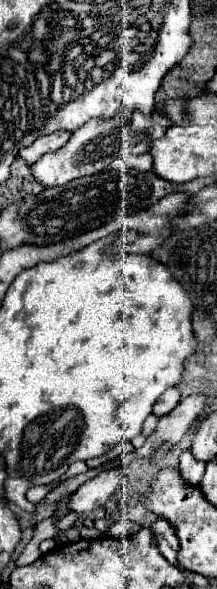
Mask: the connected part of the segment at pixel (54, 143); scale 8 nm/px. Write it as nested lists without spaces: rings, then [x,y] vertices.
[[[56,131],[56,133],[52,133],[52,135],[38,137],[32,145],[22,147],[22,149],[18,151],[18,155],[20,155],[28,165],[32,165],[32,163],[38,161],[44,153],[56,151],[56,149],[60,149],[62,145],[66,145],[66,141],[70,139],[70,135],[72,135],[72,133],[68,133],[68,131]]]

